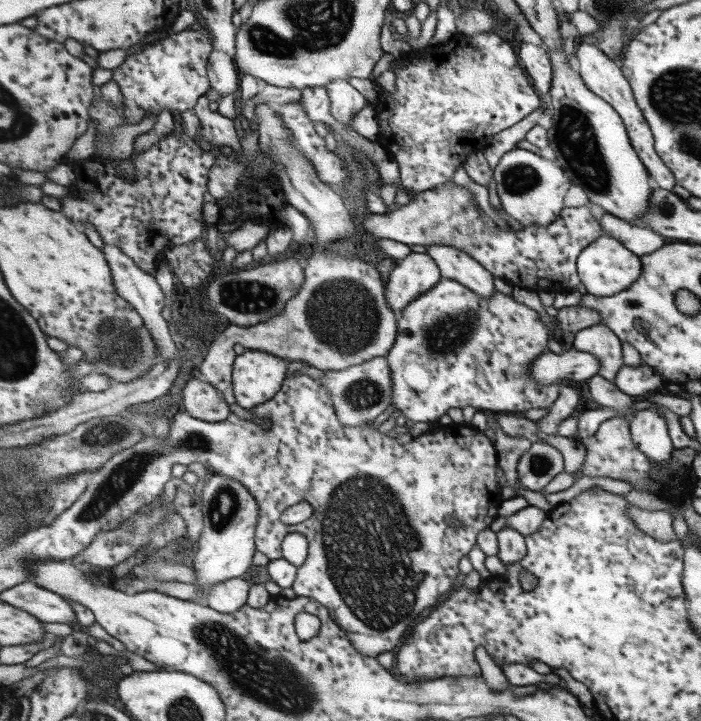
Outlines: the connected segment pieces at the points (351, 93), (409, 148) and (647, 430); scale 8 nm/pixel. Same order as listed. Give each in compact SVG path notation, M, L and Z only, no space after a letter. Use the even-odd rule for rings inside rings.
M333 79L326 84L326 88L332 102L333 116L338 122L353 128L353 115L363 107L371 105L371 102L357 88L353 88L347 79Z
M493 32L469 37L457 35L436 47L426 47L423 52L411 52L404 59L393 70L396 91L386 94L378 90L379 99L375 107L381 128L378 142L398 163L401 184L409 191L421 193L449 183L457 168L467 162L469 154L483 151L493 136L520 123L537 108L545 107L540 92L520 64L513 46Z
M655 410L635 412L628 424L633 444L649 461L659 465L670 460L671 440L667 434L665 420Z

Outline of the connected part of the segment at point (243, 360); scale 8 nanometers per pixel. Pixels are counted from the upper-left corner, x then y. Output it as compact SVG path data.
M246 349L236 358L232 372L236 403L247 411L253 411L269 403L284 387L287 370L289 370L289 360L261 349Z

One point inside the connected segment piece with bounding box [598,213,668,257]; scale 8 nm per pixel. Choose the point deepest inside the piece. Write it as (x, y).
(638, 239)

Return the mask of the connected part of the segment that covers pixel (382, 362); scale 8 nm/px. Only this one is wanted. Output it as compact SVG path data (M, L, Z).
M377 357L343 370L329 370L320 379L330 394L338 420L345 427L371 425L392 405L393 376L387 357Z

